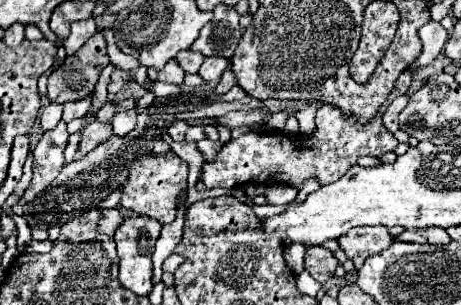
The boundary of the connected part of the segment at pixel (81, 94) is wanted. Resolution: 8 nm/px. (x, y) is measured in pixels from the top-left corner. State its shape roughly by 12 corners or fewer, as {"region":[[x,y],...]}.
{"region":[[101,32],[49,76],[49,100],[91,96],[109,64]]}

